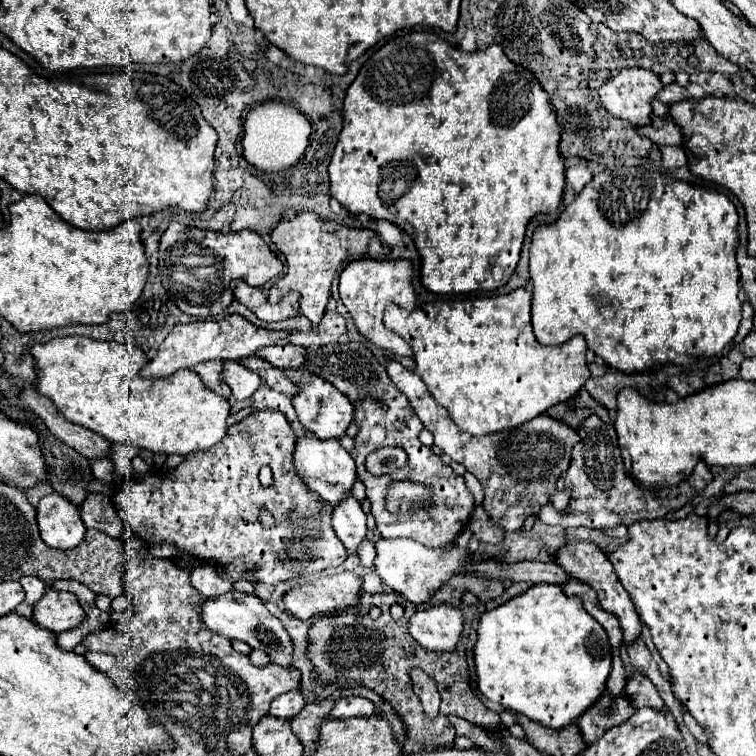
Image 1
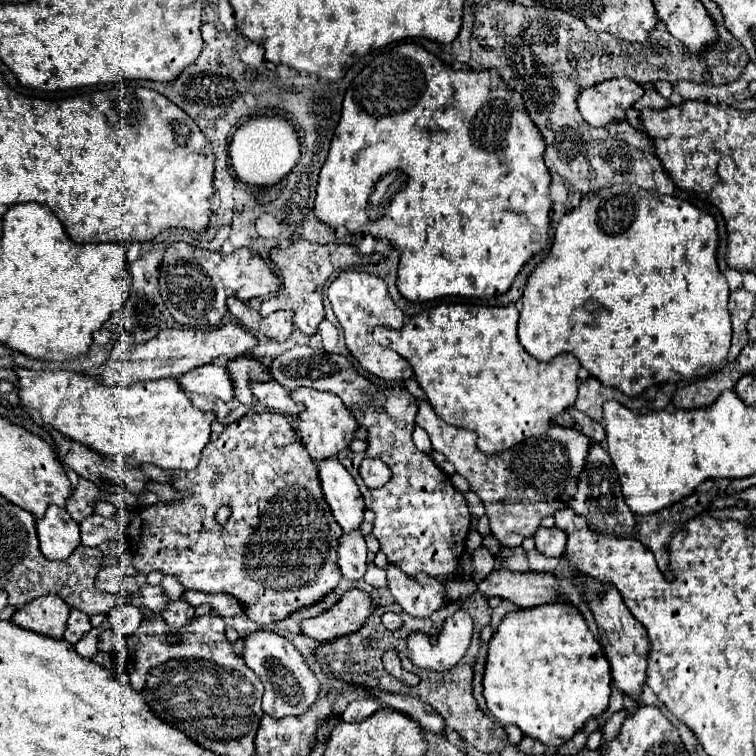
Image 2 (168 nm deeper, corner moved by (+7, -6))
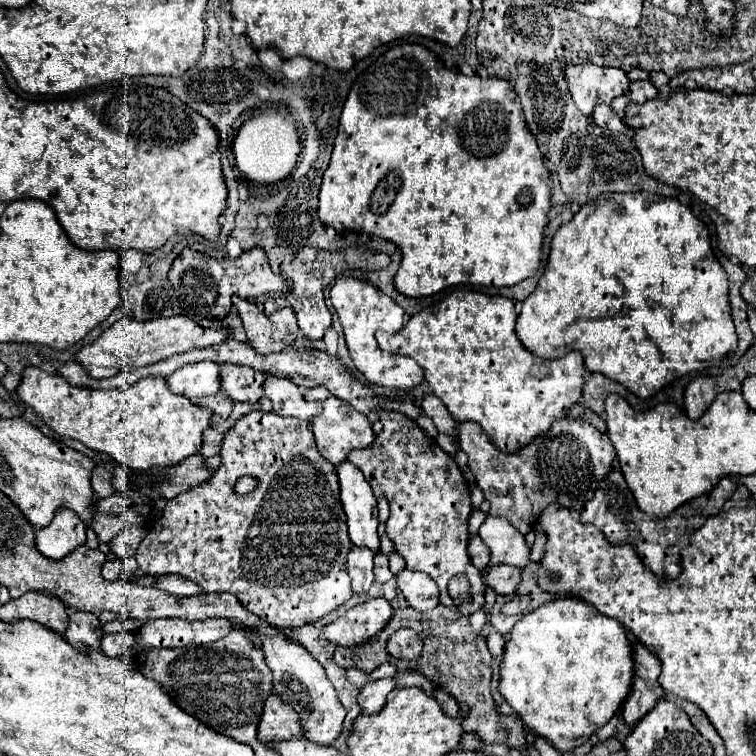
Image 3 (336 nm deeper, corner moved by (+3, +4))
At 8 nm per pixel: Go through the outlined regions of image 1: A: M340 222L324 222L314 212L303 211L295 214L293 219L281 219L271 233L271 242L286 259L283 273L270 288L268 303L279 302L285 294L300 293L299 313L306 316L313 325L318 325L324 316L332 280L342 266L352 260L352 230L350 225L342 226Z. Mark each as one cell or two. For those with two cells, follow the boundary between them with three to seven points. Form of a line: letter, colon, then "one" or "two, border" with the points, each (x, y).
A: one

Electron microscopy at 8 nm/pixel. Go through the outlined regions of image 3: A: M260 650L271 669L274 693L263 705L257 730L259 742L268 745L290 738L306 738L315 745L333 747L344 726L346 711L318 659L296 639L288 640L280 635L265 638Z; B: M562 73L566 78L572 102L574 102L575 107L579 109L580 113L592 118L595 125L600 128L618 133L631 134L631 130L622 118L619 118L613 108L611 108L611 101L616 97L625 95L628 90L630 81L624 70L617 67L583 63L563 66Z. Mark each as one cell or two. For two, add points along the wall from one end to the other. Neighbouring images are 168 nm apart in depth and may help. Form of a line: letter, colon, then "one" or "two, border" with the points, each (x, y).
A: two, border (274, 693), (298, 716), (299, 727), (304, 737)
B: two, border (610, 105), (599, 103), (592, 110), (590, 116)

